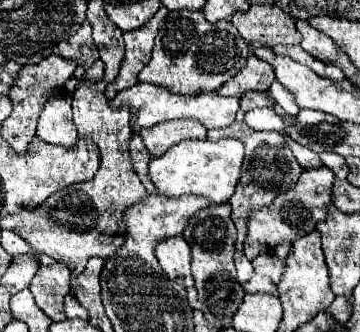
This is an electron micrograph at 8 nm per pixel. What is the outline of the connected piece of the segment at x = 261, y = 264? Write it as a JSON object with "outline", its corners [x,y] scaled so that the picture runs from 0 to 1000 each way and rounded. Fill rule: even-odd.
{"outline":[[[736,759],[703,783],[703,807],[714,819],[742,819],[758,849],[775,849],[786,837],[786,819],[792,819],[792,783],[781,783],[758,759]]]}

